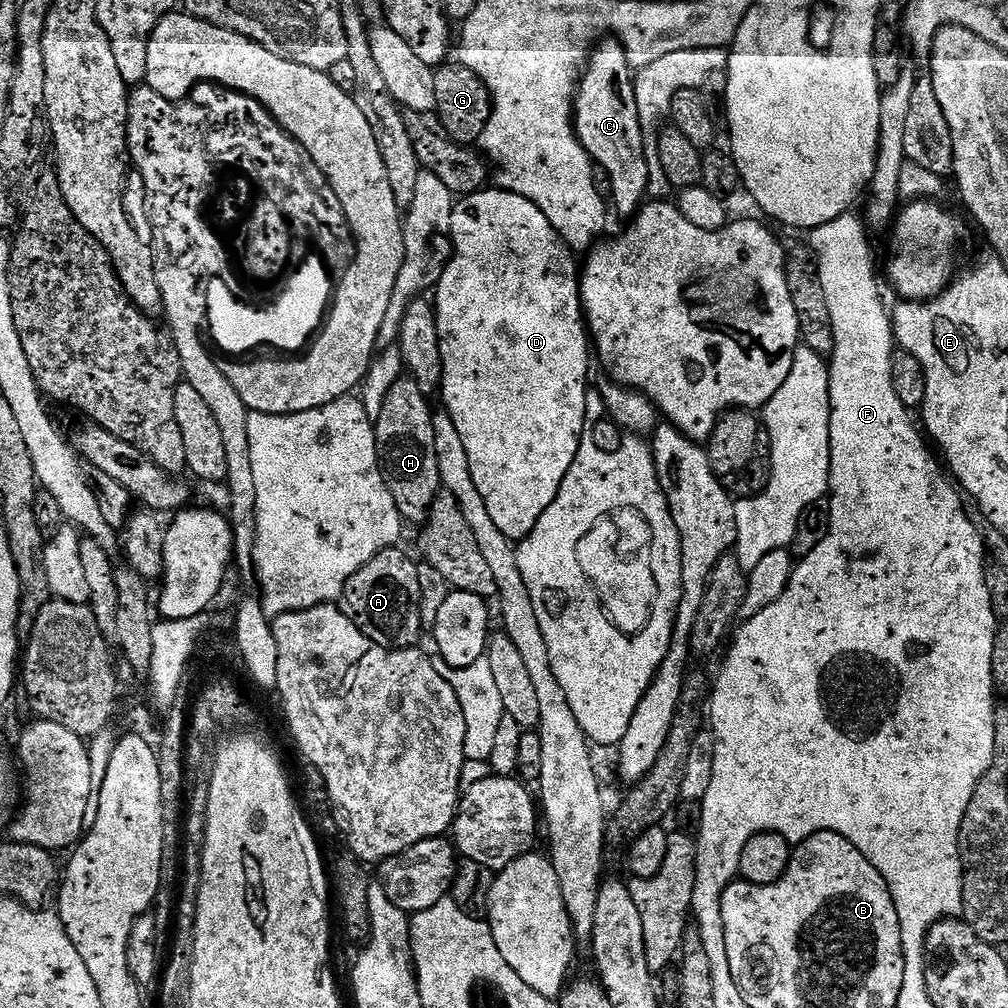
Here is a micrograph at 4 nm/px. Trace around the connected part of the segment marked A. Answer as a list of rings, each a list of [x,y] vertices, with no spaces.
[[[400,546],[387,548],[374,558],[370,558],[370,562],[366,562],[366,566],[362,566],[362,570],[358,570],[358,574],[350,578],[350,582],[346,582],[338,601],[342,614],[346,614],[346,618],[350,618],[350,622],[354,622],[354,626],[358,626],[358,630],[362,630],[366,638],[370,638],[370,642],[383,648],[415,648],[421,643],[419,641],[422,625],[417,561],[411,560],[402,549],[403,547]]]

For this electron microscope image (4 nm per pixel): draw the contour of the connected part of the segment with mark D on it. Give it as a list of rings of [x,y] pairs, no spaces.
[[[489,190],[471,192],[468,196],[456,200],[454,214],[452,215],[451,235],[454,251],[451,260],[448,261],[446,270],[442,274],[442,278],[434,285],[434,293],[436,292],[434,307],[436,309],[438,338],[440,339],[440,357],[442,358],[442,378],[440,379],[439,391],[441,393],[444,392],[443,407],[450,414],[454,426],[458,426],[458,434],[462,438],[462,446],[466,446],[466,458],[470,458],[470,474],[474,477],[474,486],[478,486],[478,494],[482,494],[482,502],[486,502],[486,510],[490,510],[490,519],[494,522],[494,526],[498,526],[498,530],[502,530],[502,534],[506,534],[508,540],[519,542],[527,538],[530,530],[534,530],[534,526],[538,526],[538,518],[542,518],[542,514],[546,514],[546,506],[550,506],[550,502],[554,502],[554,498],[558,498],[558,490],[562,486],[562,482],[566,478],[566,474],[578,454],[579,444],[583,438],[584,425],[587,418],[587,392],[590,387],[590,372],[588,376],[590,333],[586,327],[584,309],[580,306],[580,277],[578,275],[577,257],[574,255],[572,249],[565,244],[564,239],[556,233],[554,226],[550,226],[550,218],[546,218],[546,214],[542,214],[542,210],[538,206],[534,206],[534,202],[530,202],[518,194],[503,190],[488,191]]]

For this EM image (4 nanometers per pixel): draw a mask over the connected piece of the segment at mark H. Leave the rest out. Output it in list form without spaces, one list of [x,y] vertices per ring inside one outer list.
[[[401,376],[383,399],[382,411],[374,421],[383,481],[401,517],[415,526],[427,520],[430,507],[442,488],[434,447],[434,410],[428,400],[427,393],[421,390],[415,379]]]

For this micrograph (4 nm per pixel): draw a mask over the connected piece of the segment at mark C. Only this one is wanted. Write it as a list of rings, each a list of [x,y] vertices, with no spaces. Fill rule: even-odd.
[[[604,38],[591,49],[588,63],[580,78],[580,87],[576,89],[574,123],[581,146],[599,167],[600,164],[604,167],[604,172],[612,183],[613,201],[611,200],[611,203],[614,208],[616,203],[617,210],[625,218],[635,216],[648,196],[648,163],[642,138],[642,126],[638,122],[638,102],[634,102],[634,72],[619,40]]]

